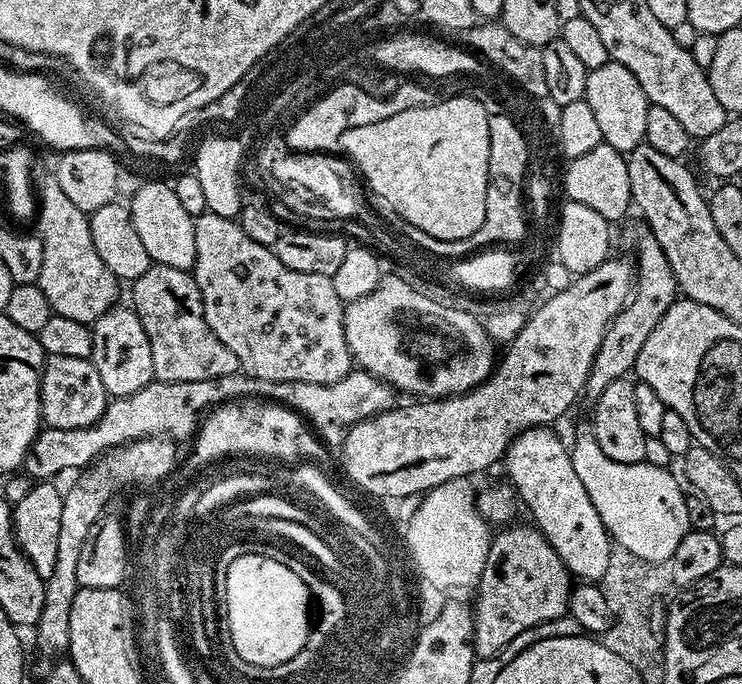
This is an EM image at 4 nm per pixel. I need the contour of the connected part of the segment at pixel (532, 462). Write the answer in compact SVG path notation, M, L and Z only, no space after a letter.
M548 426L532 427L521 432L512 441L506 453L509 476L507 479L518 500L520 496L521 502L528 507L529 514L536 519L535 527L550 542L550 546L558 554L558 558L562 558L569 573L580 582L600 582L604 579L606 568L610 566L610 554L614 547L614 541L608 535L598 510L594 510L594 502L590 502L590 494L586 494L586 486L582 486L578 474L574 474L574 462L569 445L563 444L552 431L553 429Z

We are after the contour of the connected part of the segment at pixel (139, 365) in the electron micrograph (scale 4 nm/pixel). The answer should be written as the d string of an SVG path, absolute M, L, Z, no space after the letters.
M114 306L102 314L90 326L92 329L92 365L102 378L109 397L132 395L142 390L154 380L154 354L150 350L150 338L138 318L135 308L131 306Z

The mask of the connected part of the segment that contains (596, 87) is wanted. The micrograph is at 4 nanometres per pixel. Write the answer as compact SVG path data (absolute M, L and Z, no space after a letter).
M609 62L591 69L586 78L583 99L597 118L605 144L627 154L644 143L646 114L650 105L638 78L634 78L634 74L630 74L630 70L626 70L626 66Z

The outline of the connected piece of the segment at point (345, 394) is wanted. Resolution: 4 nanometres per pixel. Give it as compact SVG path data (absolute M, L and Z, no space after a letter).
M353 370L333 384L314 382L270 382L245 375L244 392L248 398L263 398L268 402L284 405L306 418L316 436L328 446L339 445L345 433L360 420L370 420L389 411L397 403L398 396L392 385L363 370Z

